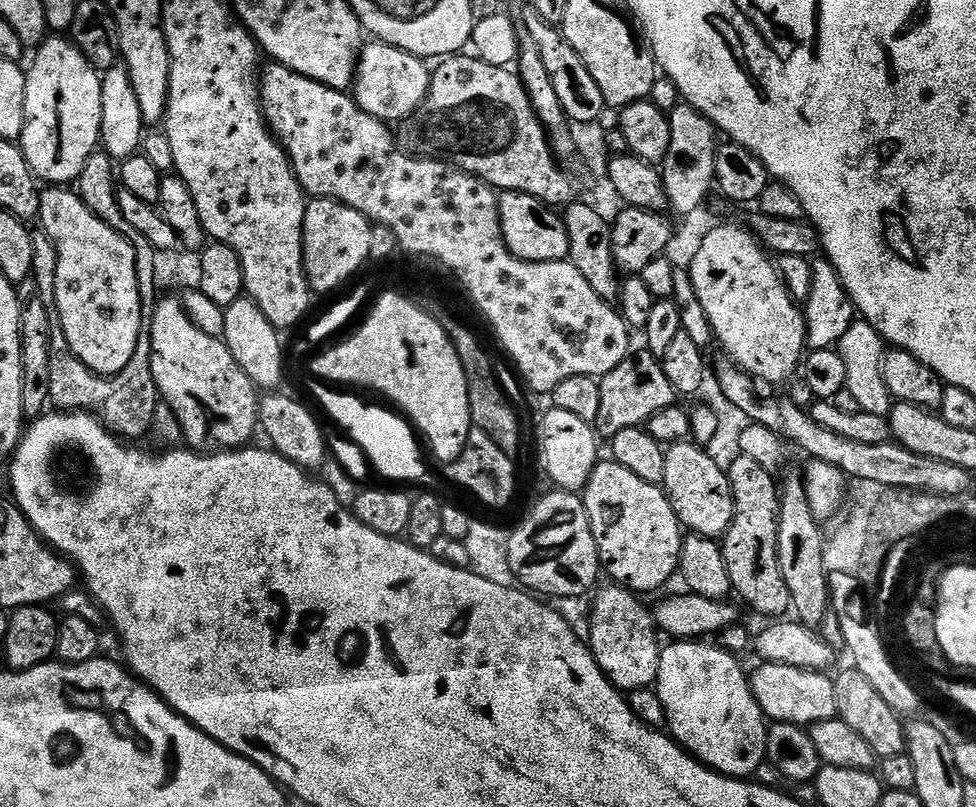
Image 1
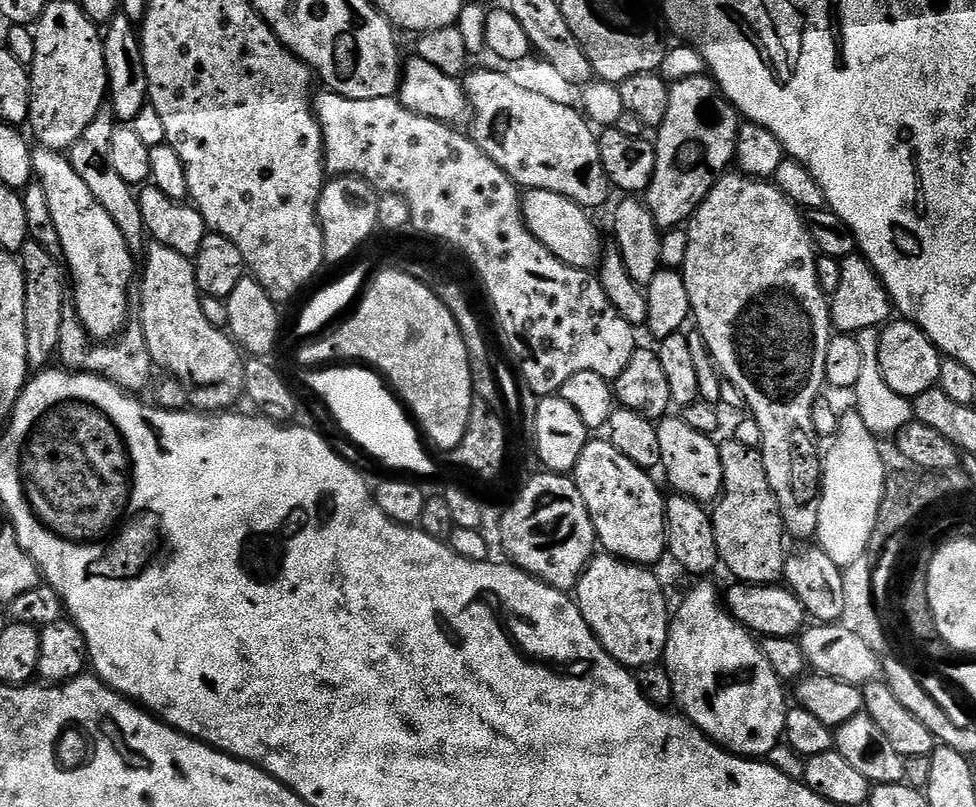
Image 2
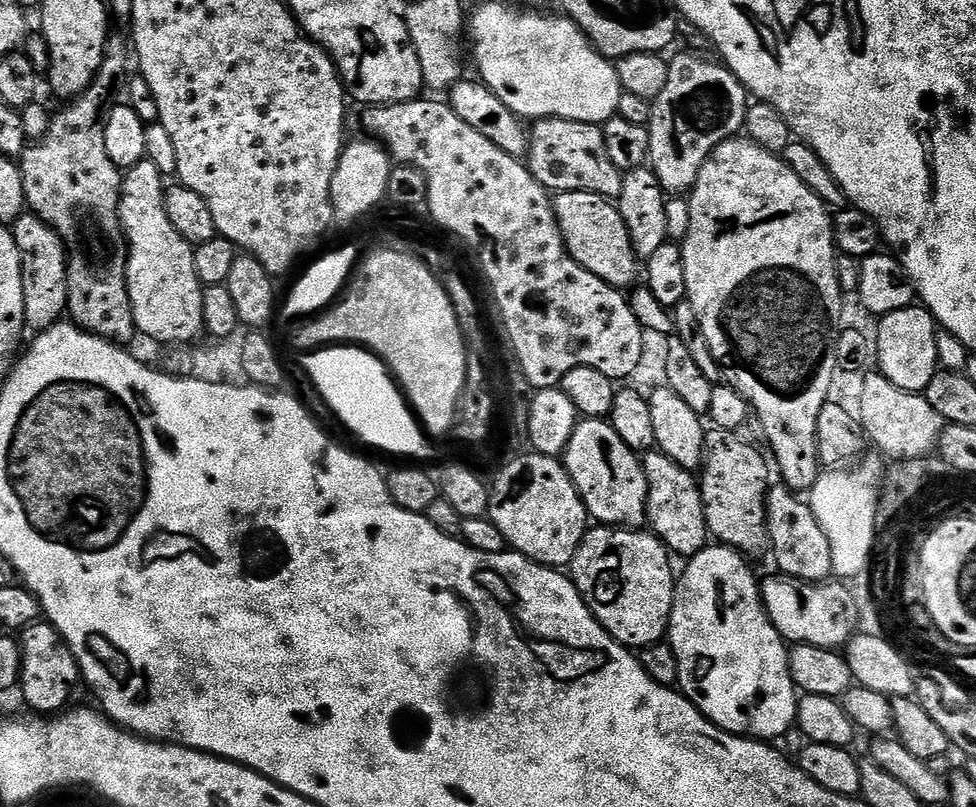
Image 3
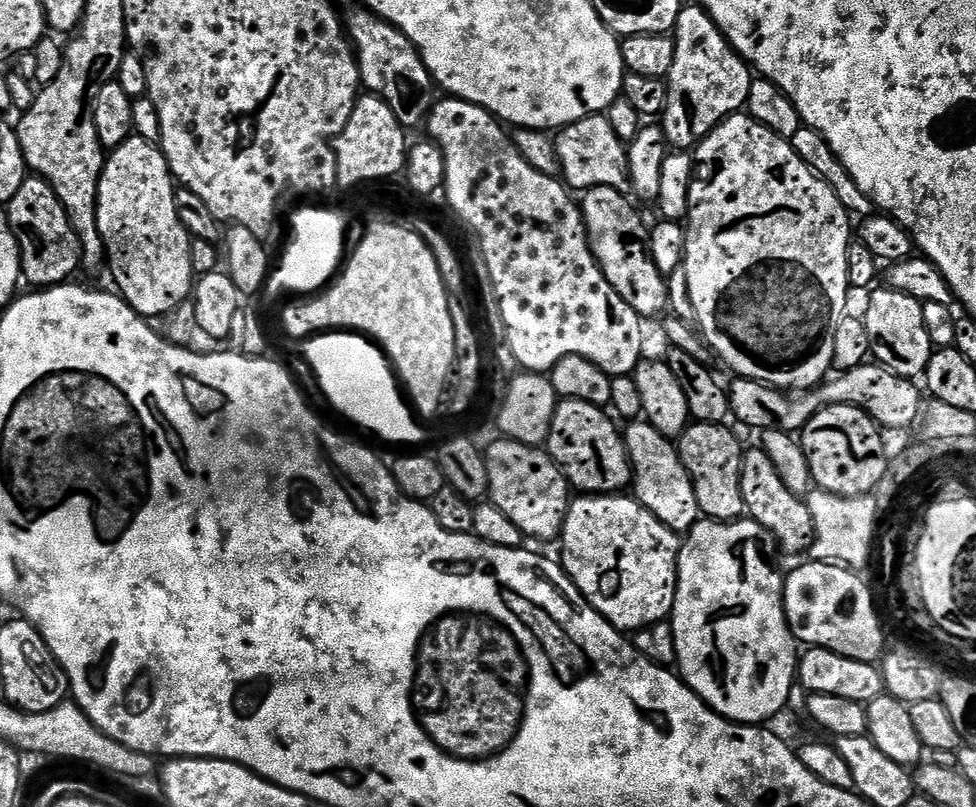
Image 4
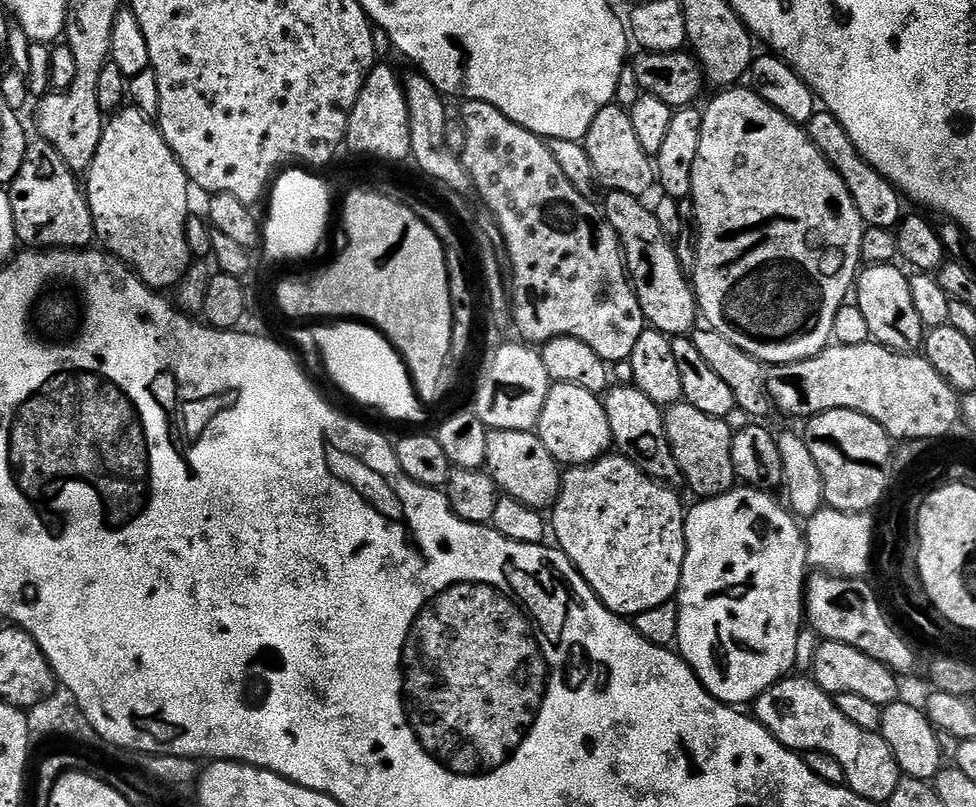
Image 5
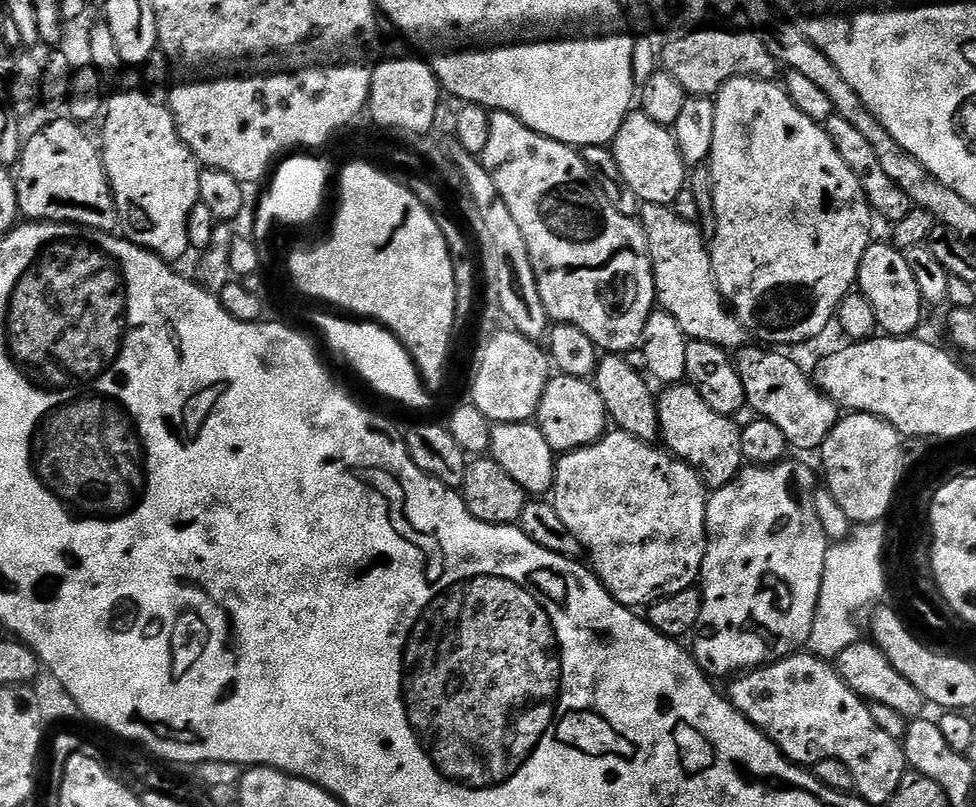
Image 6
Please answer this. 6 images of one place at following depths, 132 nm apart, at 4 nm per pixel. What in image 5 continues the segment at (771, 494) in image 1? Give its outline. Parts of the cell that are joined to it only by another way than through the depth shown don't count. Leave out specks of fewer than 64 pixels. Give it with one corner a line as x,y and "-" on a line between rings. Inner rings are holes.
681,402
664,412
664,425
671,442
672,452
680,463
683,479
697,492
697,497
707,498
731,492
738,477
734,470
732,437
734,431
727,419
702,414
694,405

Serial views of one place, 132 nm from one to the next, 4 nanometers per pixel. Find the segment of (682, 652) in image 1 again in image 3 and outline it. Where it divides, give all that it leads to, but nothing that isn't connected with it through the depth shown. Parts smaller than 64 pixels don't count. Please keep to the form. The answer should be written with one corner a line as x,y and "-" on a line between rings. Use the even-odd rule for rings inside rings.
709,546
703,548
697,556
691,557
684,568
684,573
679,573
676,582
676,596
672,599
672,616
668,620
667,639
674,650
674,658
678,658
678,688
684,693
693,706
711,722
716,724
724,732
732,732
735,736
746,736
753,740
765,742
776,742
779,736
784,736
788,731
793,731
796,723
796,702
798,699
798,689
790,674
790,662
788,654
789,645
784,637
778,634
778,630
773,626
772,620
768,616
768,611
764,609
764,598
760,594
761,581
756,580
754,573
748,569
745,553
736,551
735,548
725,548
723,546

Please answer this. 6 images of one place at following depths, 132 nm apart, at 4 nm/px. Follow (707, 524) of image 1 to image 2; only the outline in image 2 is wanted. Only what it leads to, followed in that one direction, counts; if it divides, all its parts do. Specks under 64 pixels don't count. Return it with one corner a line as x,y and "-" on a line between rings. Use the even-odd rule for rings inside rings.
675,414
663,417
656,424
656,429
658,430
662,472
668,475
668,480
672,483
671,491
701,502
719,500
724,490
724,479
722,478
722,458
717,441
712,436
686,426
684,419

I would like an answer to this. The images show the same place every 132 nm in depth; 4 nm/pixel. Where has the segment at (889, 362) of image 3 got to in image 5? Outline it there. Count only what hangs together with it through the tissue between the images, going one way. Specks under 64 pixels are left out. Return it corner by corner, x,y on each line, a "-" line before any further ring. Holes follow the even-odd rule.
895,263
873,264
859,273
858,306
862,310
862,318
866,318
866,324
870,326
870,334
875,343
894,352
916,354
921,351
926,339
926,329
917,307
914,306
911,279
907,275
904,277
903,267
896,267

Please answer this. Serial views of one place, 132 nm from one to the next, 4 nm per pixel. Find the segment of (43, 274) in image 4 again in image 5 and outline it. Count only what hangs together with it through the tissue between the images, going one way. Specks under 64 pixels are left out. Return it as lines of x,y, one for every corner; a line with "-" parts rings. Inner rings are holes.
40,138
29,143
20,173
10,185
16,239
32,250
53,248
87,249
91,240
97,239
96,220
88,205
85,189
77,173
58,154
54,145

